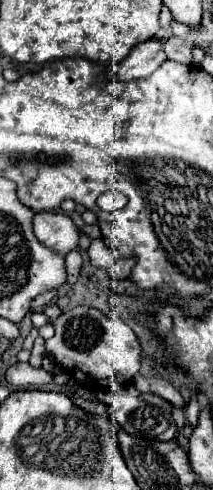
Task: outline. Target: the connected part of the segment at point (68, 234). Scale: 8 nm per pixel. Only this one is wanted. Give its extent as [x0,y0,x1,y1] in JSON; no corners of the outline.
[34,212,78,254]

